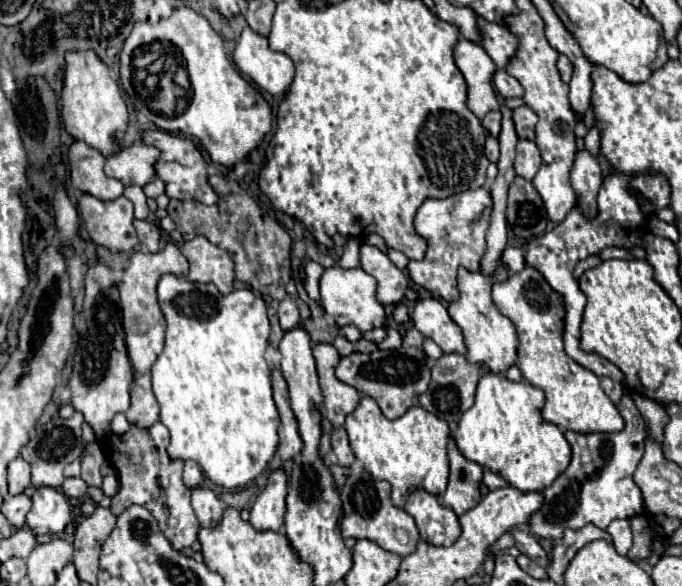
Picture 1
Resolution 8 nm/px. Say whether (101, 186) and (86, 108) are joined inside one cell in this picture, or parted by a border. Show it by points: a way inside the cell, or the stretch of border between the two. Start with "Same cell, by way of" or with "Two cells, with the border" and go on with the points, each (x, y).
Two cells, with the border (74, 140), (83, 141), (83, 143), (94, 147), (106, 158)

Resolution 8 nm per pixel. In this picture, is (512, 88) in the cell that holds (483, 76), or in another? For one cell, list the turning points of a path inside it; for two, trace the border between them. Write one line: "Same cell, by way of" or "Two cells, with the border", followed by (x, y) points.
Two cells, with the border (498, 69), (498, 71), (495, 73), (493, 83), (496, 87), (496, 92), (498, 92), (500, 98), (503, 99)

